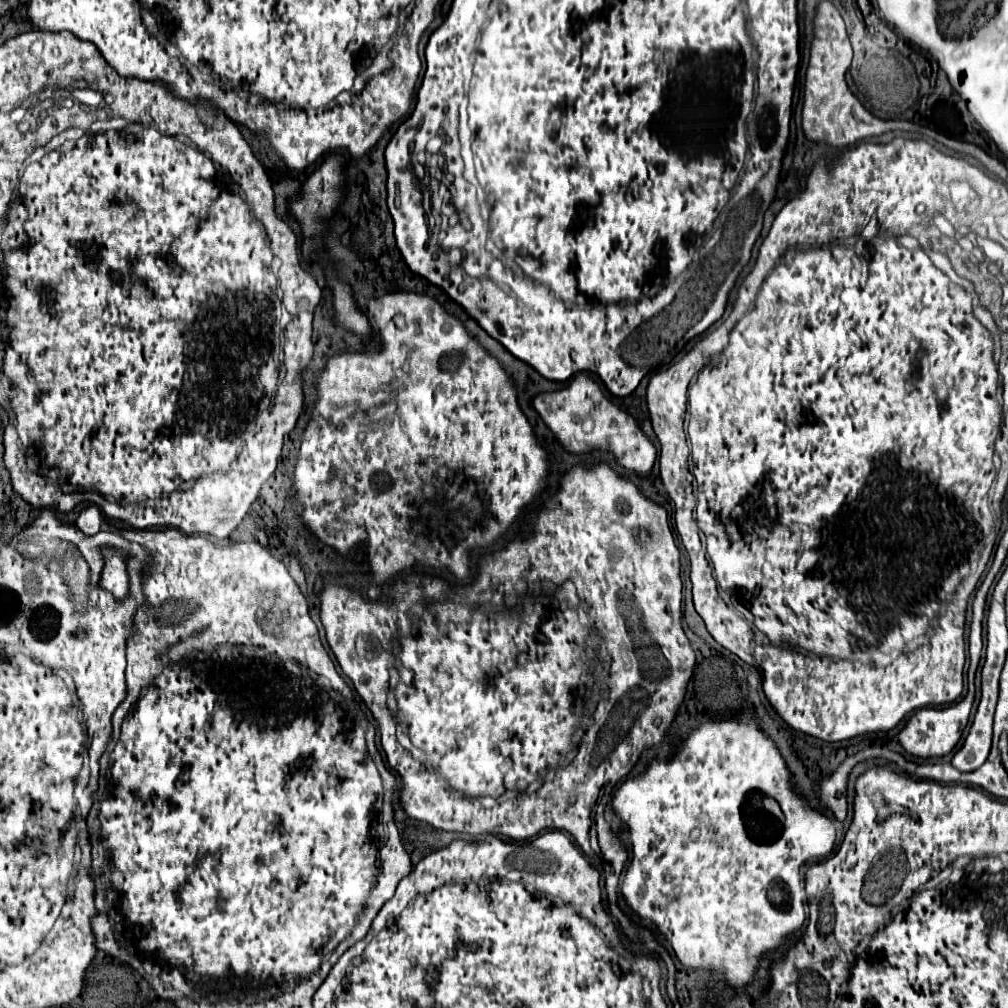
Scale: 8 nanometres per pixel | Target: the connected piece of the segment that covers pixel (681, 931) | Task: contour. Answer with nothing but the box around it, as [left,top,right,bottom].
[613,720,835,988]

